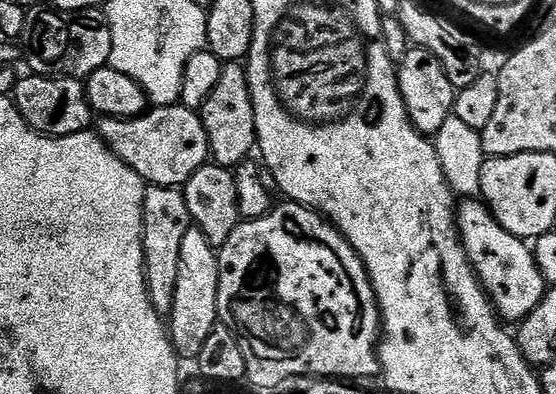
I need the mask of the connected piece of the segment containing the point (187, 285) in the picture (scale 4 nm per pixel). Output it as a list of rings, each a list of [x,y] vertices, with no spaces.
[[[192,225],[181,240],[181,262],[177,264],[177,285],[173,289],[173,305],[169,316],[171,344],[175,346],[175,354],[184,360],[198,360],[205,340],[219,322],[218,284],[219,257],[216,248],[209,245],[205,233],[201,233],[198,227]]]

